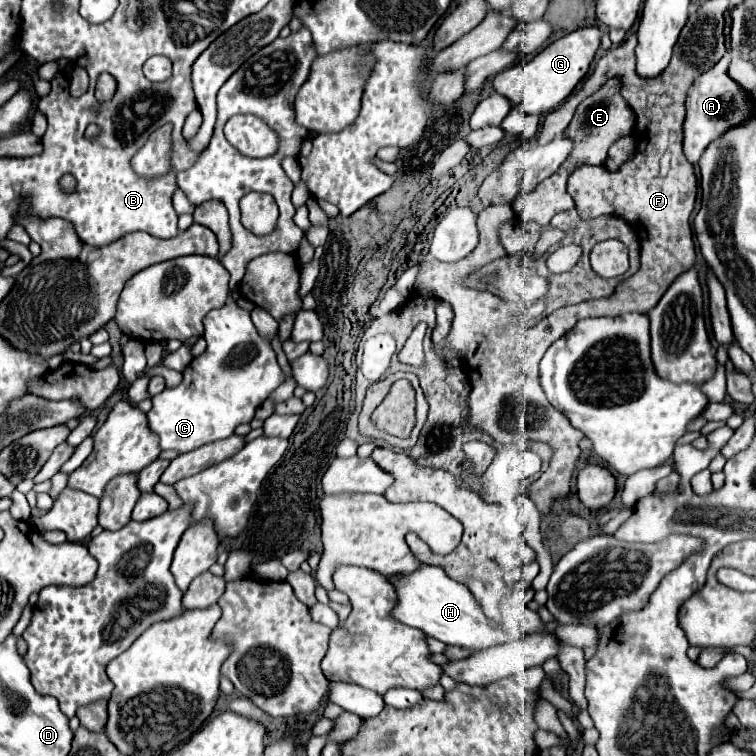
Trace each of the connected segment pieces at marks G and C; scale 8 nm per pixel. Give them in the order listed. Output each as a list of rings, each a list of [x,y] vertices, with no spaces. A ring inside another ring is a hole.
[[[595,26],[579,28],[561,40],[551,42],[545,50],[541,50],[535,58],[525,64],[513,65],[503,70],[493,78],[493,86],[497,94],[505,96],[515,108],[527,114],[547,114],[555,106],[559,106],[577,86],[577,82],[587,74],[593,56],[601,44],[601,32]]]
[[[227,302],[223,308],[211,310],[205,316],[205,340],[207,350],[201,356],[193,358],[191,364],[183,370],[181,384],[173,388],[167,386],[163,392],[151,398],[153,408],[147,412],[147,420],[149,430],[159,438],[161,450],[177,450],[183,454],[203,444],[229,438],[239,424],[249,424],[253,420],[255,410],[283,382],[283,372],[277,364],[275,350],[265,338],[257,334],[249,312],[239,308],[235,302]]]

